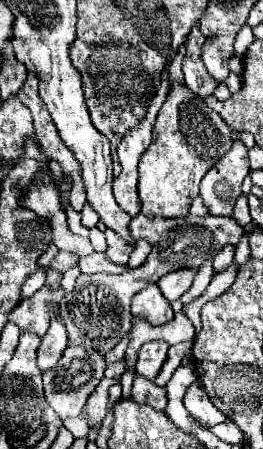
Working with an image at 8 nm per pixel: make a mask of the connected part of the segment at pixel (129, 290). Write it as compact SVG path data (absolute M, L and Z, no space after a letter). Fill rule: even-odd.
M138 213L130 221L128 229L134 239L144 237L152 243L152 253L148 255L146 263L122 275L108 275L108 273L78 275L74 289L66 293L64 299L60 301L60 321L66 325L68 341L74 345L82 345L86 349L96 349L102 355L106 355L114 345L118 345L120 339L132 329L130 301L136 293L156 283L162 275L170 271L176 271L182 267L198 269L206 259L212 259L222 247L236 245L244 235L244 227L236 219L214 217L214 215L148 219L146 215Z

